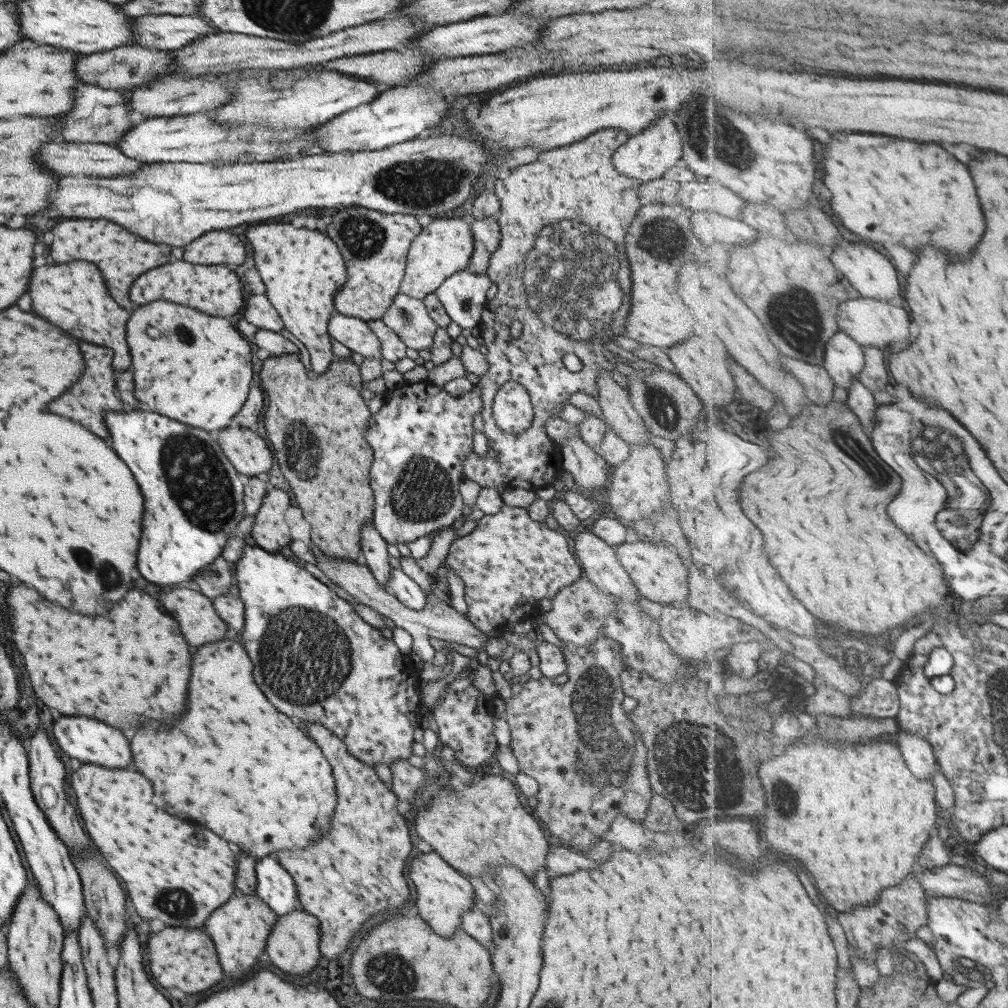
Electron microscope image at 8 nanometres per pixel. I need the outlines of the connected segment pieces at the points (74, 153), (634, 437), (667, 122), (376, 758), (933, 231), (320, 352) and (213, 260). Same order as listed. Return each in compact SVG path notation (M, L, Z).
M50 142L40 150L38 158L40 158L43 166L50 168L56 176L78 176L80 174L110 178L110 176L116 176L120 173L136 172L144 164L141 160L132 160L132 158L124 156L118 147L106 144L60 144L60 142Z
M608 372L599 373L597 387L599 397L596 399L599 401L605 422L630 446L650 445L648 430L638 412L634 410L629 392L620 387Z
M662 115L656 119L647 129L635 135L629 135L628 142L618 148L618 152L612 156L614 168L628 178L642 180L656 180L663 176L669 168L680 171L682 156L682 141L676 130L672 117Z
M247 545L244 547L242 558L233 564L234 578L238 586L239 599L244 603L245 624L242 633L243 647L249 654L253 662L253 674L258 688L266 694L266 698L278 708L284 710L284 714L292 716L292 719L306 723L320 723L329 728L340 740L345 742L347 749L358 759L374 768L374 764L391 765L396 759L408 759L412 755L412 744L414 741L414 730L421 726L422 701L420 699L421 678L416 672L412 661L408 655L403 653L396 643L388 640L383 633L376 627L366 623L364 619L358 616L358 613L352 608L350 602L337 596L328 586L322 584L320 580L309 574L302 565L298 565L294 560L286 558L282 553L271 553L263 548Z
M836 134L834 142L828 144L824 158L826 186L834 192L832 202L836 202L832 206L836 214L842 216L844 224L852 232L862 234L864 239L886 242L892 238L910 250L934 244L938 248L956 250L948 252L954 262L972 256L968 250L974 250L978 242L982 242L988 222L982 210L978 188L974 184L974 176L970 174L968 166L964 166L940 144L918 144L912 140L880 134Z
M260 224L260 226L248 228L245 234L246 240L254 248L256 268L262 276L262 282L266 284L265 294L268 300L272 302L272 306L278 311L285 329L294 334L308 349L313 374L321 375L327 372L335 356L332 354L328 321L336 312L334 297L339 288L346 282L348 274L343 256L338 252L336 244L318 230L294 228L290 224Z
M230 230L211 231L184 247L184 260L192 264L238 264L246 260L246 244Z

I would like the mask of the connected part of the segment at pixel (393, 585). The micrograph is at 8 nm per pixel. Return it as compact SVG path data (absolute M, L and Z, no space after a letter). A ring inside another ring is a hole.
M400 568L390 570L388 580L388 592L394 592L394 596L404 606L414 610L422 610L427 601L427 595L420 589L420 586L409 578Z

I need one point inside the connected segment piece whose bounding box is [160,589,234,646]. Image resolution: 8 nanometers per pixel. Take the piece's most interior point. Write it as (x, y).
(200, 624)

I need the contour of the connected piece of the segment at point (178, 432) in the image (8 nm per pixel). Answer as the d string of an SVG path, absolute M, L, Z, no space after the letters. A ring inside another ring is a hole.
M142 410L106 411L103 416L114 452L130 466L140 492L144 492L144 536L140 538L138 550L140 574L154 584L170 587L194 580L201 569L208 568L208 564L214 564L222 556L228 537L235 533L238 523L247 516L244 510L243 476L228 460L219 442L201 428L190 428L176 420Z

